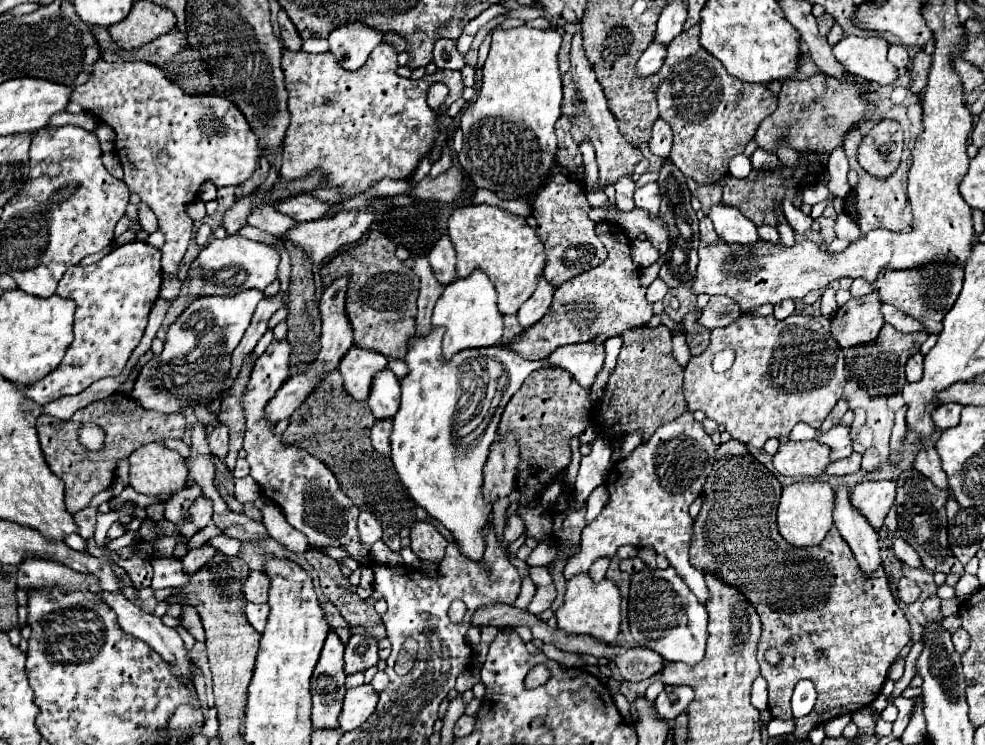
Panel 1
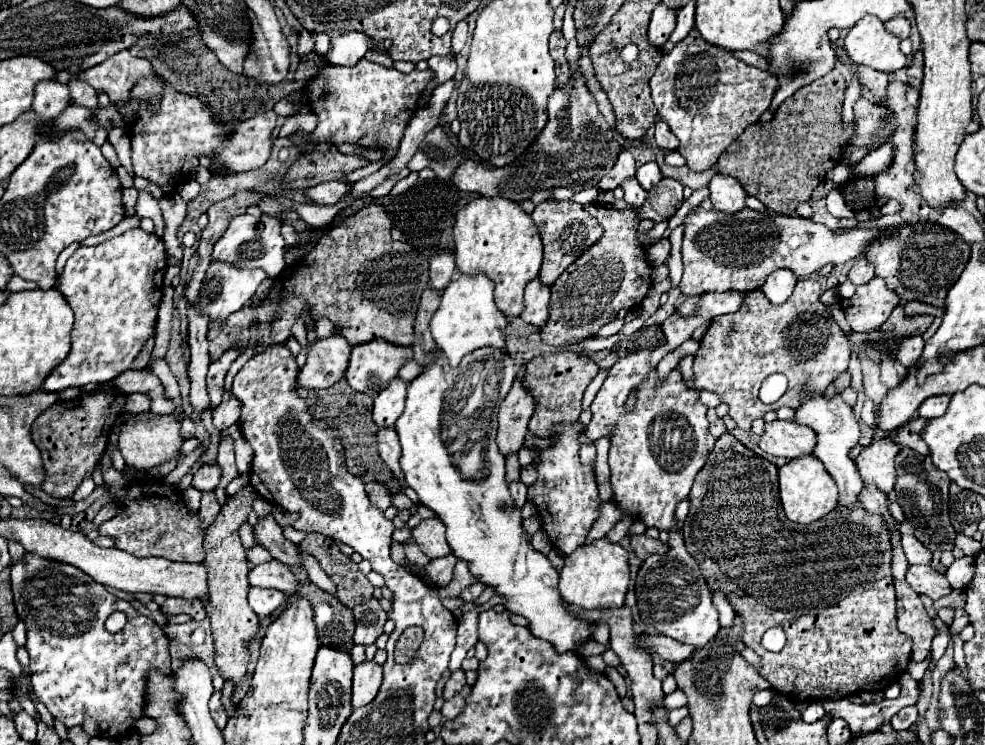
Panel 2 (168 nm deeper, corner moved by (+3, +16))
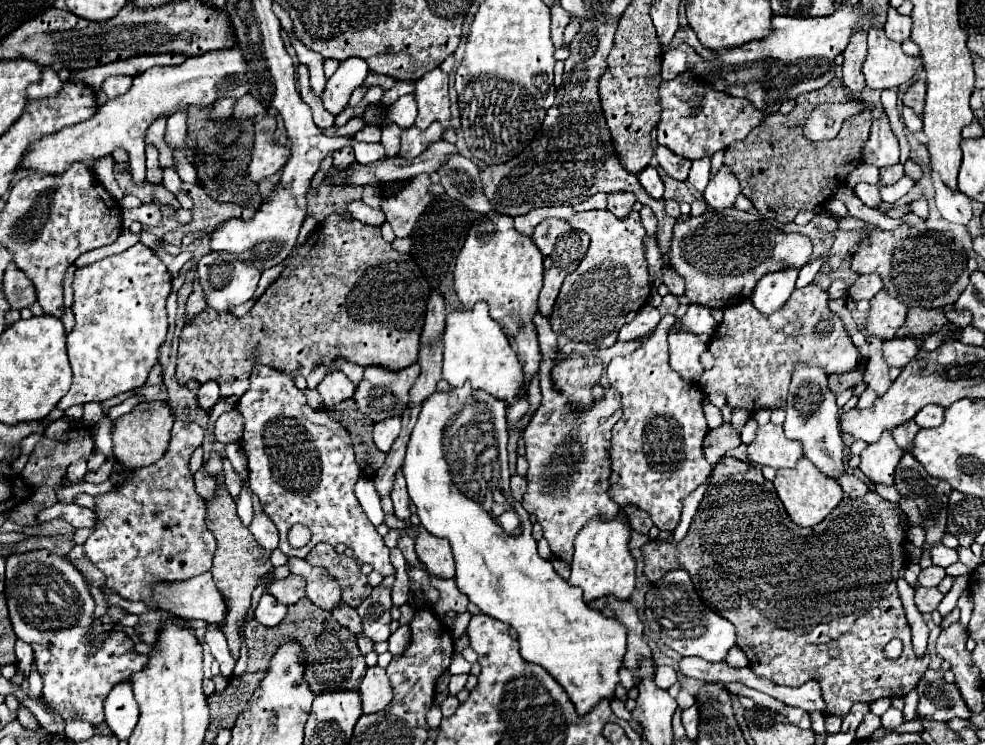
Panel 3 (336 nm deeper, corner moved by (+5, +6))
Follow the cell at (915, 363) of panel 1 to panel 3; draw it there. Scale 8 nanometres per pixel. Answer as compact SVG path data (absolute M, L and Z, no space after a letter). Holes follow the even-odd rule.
M892 338L884 340L884 360L890 366L906 366L918 352L918 344L912 338Z

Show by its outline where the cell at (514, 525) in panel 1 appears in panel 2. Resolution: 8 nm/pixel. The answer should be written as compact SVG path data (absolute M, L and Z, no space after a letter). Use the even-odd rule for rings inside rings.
M516 480L516 482L512 482L510 484L510 494L512 494L512 500L514 500L514 506L516 508L522 508L524 504L526 504L526 484L522 484L520 480Z

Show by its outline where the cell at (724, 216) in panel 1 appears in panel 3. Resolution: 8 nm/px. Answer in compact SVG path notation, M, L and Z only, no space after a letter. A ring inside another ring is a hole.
M722 166L716 174L710 176L710 182L704 190L704 200L710 208L720 212L724 208L732 208L738 194L740 194L738 178L728 170L728 166Z

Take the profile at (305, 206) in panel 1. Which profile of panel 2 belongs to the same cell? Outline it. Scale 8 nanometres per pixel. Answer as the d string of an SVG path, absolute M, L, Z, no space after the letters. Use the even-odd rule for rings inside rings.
M344 180L324 182L318 186L306 188L306 198L312 200L314 204L336 204L348 194L348 190L350 190L350 184L346 184Z

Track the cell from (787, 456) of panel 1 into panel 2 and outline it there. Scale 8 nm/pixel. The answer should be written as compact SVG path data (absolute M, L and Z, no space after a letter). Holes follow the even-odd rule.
M774 420L766 424L766 432L760 438L760 448L770 456L784 456L788 460L812 454L816 446L816 432L796 422Z

